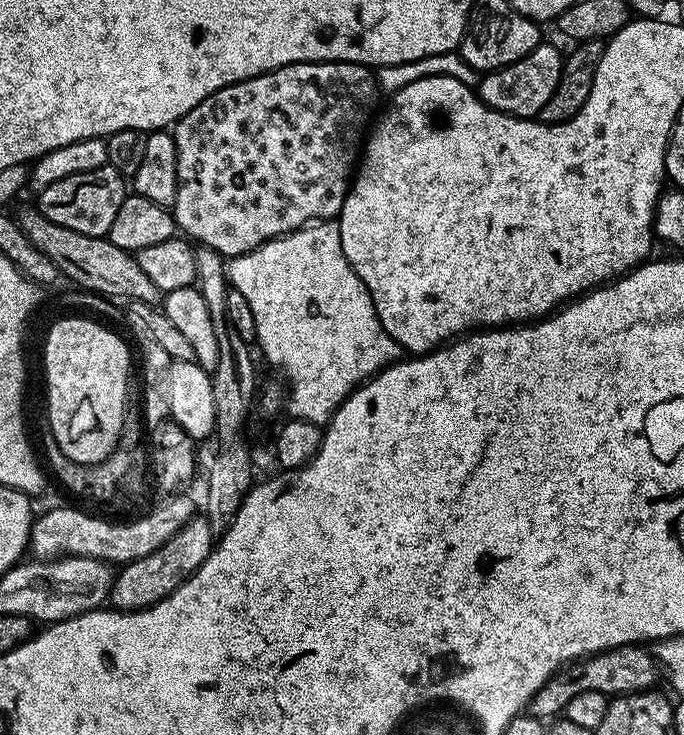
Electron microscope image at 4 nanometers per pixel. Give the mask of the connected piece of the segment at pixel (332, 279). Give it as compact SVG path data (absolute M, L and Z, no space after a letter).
M313 222L288 236L268 240L253 252L231 257L226 267L229 285L250 302L256 323L255 343L288 379L286 412L288 408L291 419L327 425L354 389L401 359L400 344L386 334L362 278L342 250L339 223Z

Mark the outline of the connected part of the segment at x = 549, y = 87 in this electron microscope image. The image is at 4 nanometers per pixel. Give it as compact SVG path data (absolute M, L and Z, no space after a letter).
M541 42L526 58L518 58L510 66L495 68L492 72L483 73L480 84L474 90L486 106L507 116L522 116L525 118L539 117L542 106L550 102L550 94L554 94L558 86L558 78L562 78L564 56L554 45Z

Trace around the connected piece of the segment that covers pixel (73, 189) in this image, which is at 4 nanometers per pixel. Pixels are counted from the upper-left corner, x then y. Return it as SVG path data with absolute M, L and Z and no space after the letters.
M107 163L98 170L86 170L86 174L70 174L70 178L54 182L54 186L46 186L46 190L38 194L38 207L46 218L50 218L50 222L58 222L58 226L66 226L66 230L78 230L78 234L87 236L107 237L125 195L125 177L114 170L112 164Z

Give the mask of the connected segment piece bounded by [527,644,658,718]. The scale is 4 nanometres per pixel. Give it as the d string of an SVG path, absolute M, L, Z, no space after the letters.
M627 644L621 648L612 648L609 652L596 652L592 656L585 656L582 660L573 660L555 672L542 686L542 690L538 690L538 694L532 696L527 711L537 718L545 718L544 716L556 718L563 713L570 698L586 690L598 690L598 694L615 698L655 689L658 661L655 655L646 649L647 647L638 644Z

